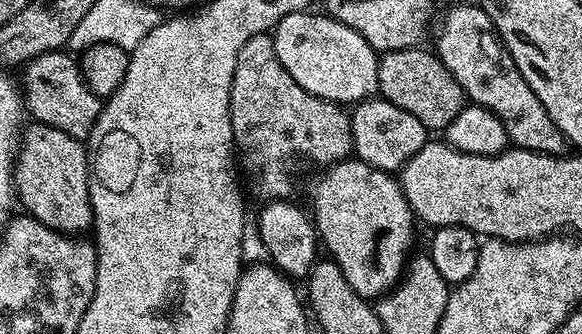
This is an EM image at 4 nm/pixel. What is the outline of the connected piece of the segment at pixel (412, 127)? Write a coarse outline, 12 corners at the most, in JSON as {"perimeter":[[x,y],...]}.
{"perimeter":[[381,96],[349,111],[353,157],[401,171],[428,140]]}

